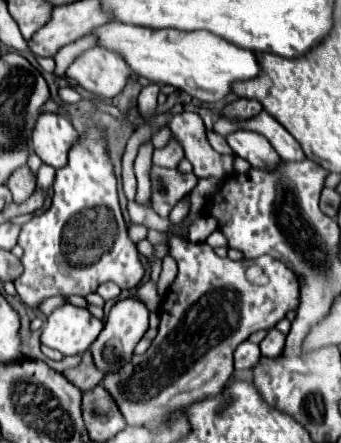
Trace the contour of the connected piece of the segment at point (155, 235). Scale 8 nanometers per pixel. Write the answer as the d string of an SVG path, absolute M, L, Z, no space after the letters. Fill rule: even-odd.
M148 230L148 242L168 246L170 256L178 262L178 276L162 300L158 336L148 352L132 356L130 362L102 380L128 426L158 426L172 412L218 396L234 374L232 352L236 346L256 330L274 328L298 306L294 272L272 256L234 262L216 256L206 242L192 244L178 236L168 238L156 230ZM250 266L258 266L264 272L266 280L262 284L248 280L246 272Z

